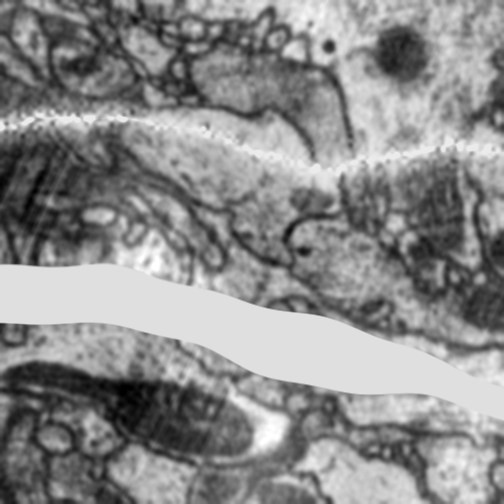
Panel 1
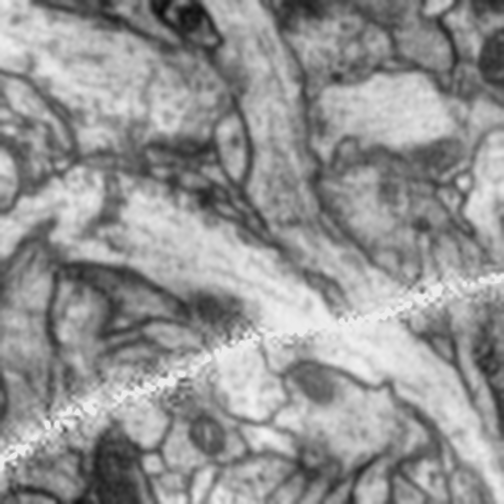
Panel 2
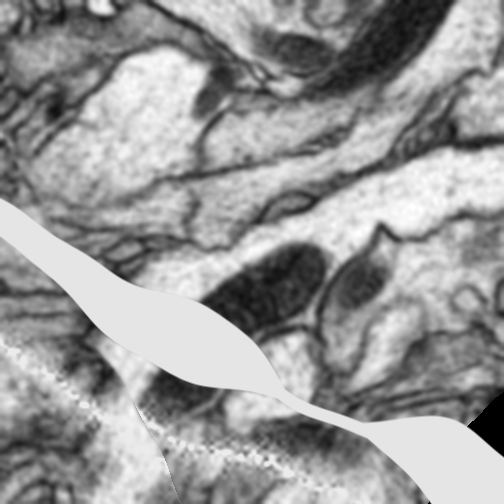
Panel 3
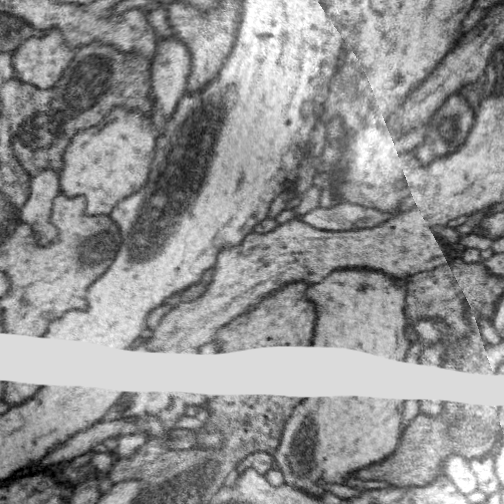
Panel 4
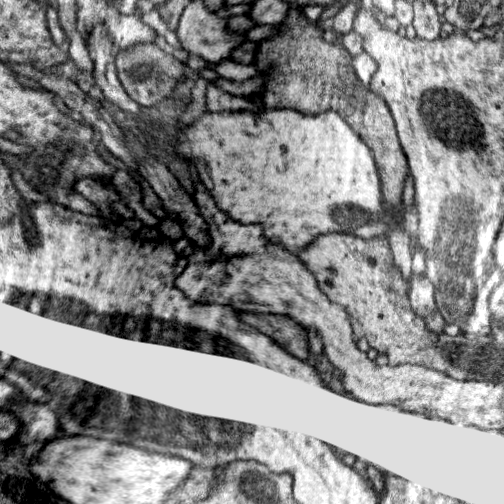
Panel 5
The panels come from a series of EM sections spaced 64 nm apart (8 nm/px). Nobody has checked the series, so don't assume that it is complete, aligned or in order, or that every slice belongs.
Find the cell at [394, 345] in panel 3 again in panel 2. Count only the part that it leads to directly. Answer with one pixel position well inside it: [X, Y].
[260, 438]

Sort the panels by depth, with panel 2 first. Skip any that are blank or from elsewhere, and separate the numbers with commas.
2, 4, 3, 5, 1

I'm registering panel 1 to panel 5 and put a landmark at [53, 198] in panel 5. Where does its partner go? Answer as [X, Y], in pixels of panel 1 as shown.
[42, 227]

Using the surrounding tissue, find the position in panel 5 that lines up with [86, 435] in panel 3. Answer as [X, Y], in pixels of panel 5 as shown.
[40, 196]

